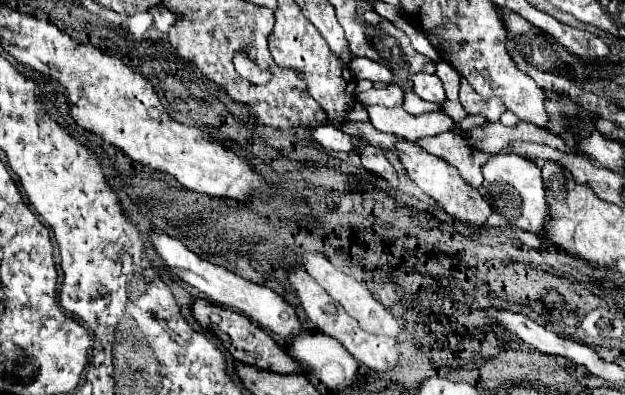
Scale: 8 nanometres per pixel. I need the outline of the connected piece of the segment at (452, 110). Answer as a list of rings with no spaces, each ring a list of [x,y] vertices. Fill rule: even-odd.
[[[446,100],[444,104],[442,104],[442,108],[440,108],[444,114],[448,114],[454,122],[460,122],[460,120],[464,120],[466,118],[466,110],[462,110],[462,104],[458,102],[458,100]]]

